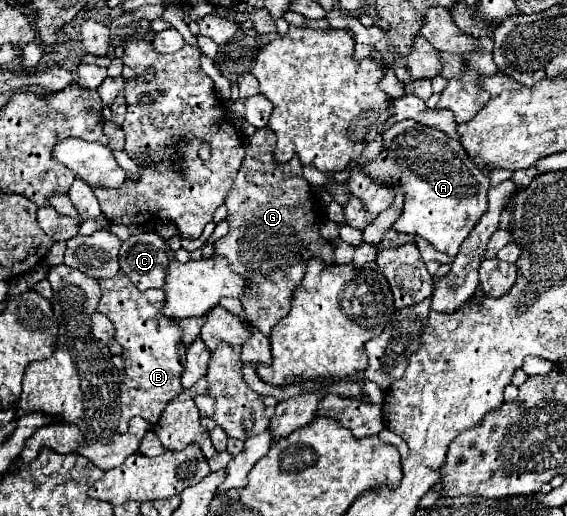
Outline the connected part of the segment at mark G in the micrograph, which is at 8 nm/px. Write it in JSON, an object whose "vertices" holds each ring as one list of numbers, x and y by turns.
{"vertices":[[268,128,256,130,256,134,248,136,246,158,224,202,228,206,226,220,230,224,230,232,214,244,214,254,224,254,230,262,230,268,238,272,240,276,248,278,244,296,240,300,242,300,244,312,248,314,248,322,252,322,252,326,258,328,264,336,270,336,272,328,284,316,288,316,292,294,296,286,300,286,300,280,304,278,306,264,312,258,320,258,328,264,334,264,334,248,330,242,326,242,320,236,320,224,322,224,320,214,310,200,310,184,302,178,300,160,292,158,286,164,276,164,274,148,276,148,276,136]]}

